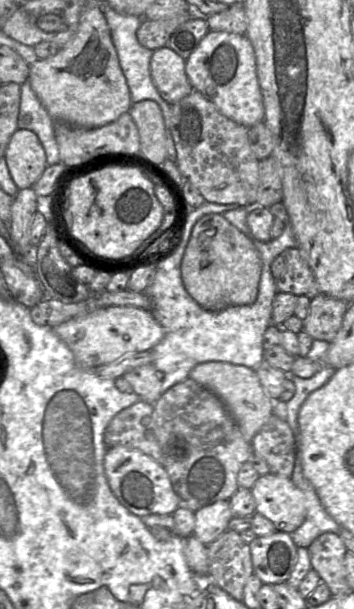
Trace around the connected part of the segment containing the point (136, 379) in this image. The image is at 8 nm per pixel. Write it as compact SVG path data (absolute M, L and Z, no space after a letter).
M152 364L142 365L126 372L123 377L142 401L154 404L161 396L163 373Z

